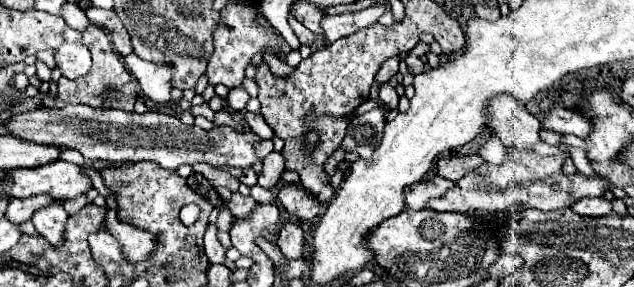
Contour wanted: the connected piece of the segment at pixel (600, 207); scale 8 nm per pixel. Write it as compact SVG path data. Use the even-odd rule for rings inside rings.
M579 198L579 200L571 202L569 208L575 214L581 214L581 216L605 216L605 214L611 214L611 202L607 202L605 198Z

